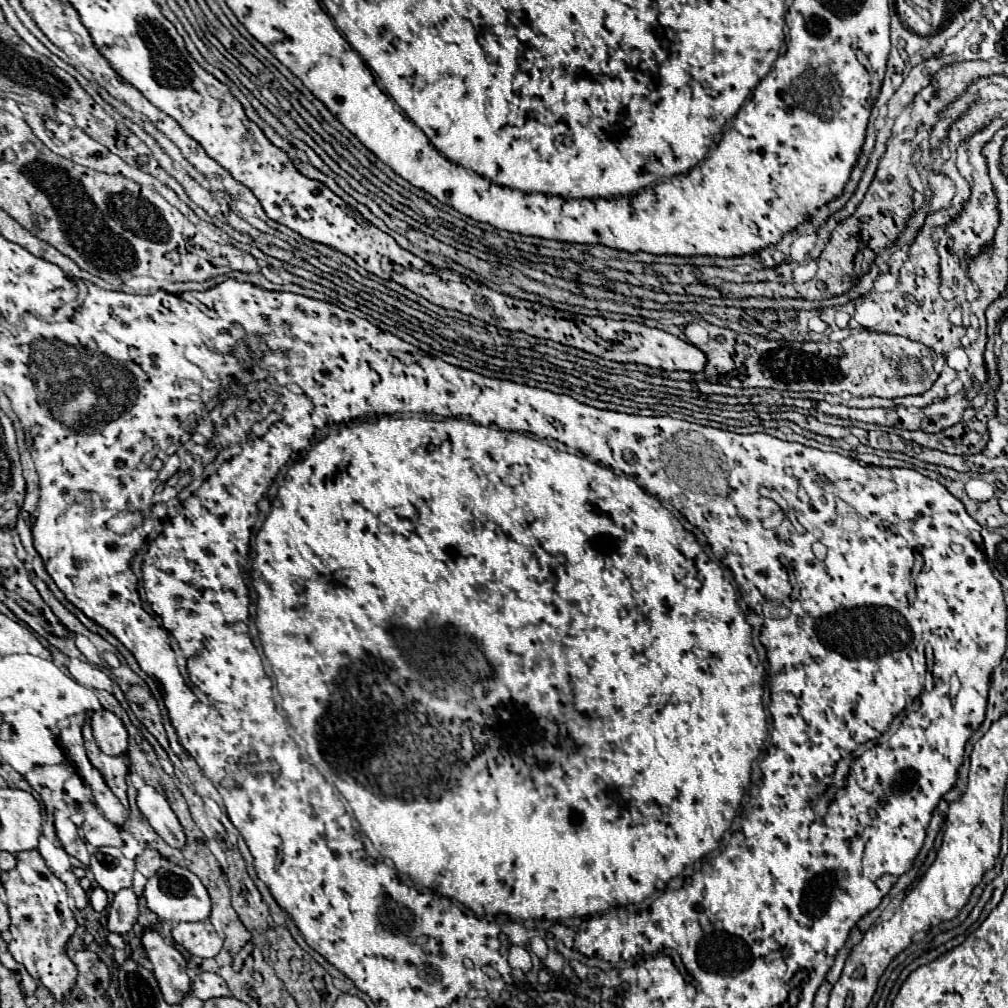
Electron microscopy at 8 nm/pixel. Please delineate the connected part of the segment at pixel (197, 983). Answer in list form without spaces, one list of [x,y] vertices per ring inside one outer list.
[[[203,971],[191,983],[191,993],[195,997],[207,1001],[207,999],[213,999],[213,997],[227,997],[229,989],[227,989],[227,983],[223,981],[223,977],[219,977],[217,973]]]

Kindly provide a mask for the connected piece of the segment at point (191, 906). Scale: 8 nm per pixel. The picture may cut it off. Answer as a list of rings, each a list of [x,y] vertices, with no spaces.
[[[179,865],[159,869],[157,875],[147,881],[143,895],[147,899],[147,907],[165,921],[173,921],[173,923],[207,921],[209,913],[211,913],[211,901],[209,901],[205,885],[201,883],[201,879],[195,873],[191,873],[189,869],[183,869]]]

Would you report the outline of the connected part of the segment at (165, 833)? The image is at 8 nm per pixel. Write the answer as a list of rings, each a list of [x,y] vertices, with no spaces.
[[[143,785],[137,789],[137,807],[143,813],[143,817],[149,821],[149,825],[171,845],[171,847],[183,847],[185,845],[185,833],[171,811],[167,799],[163,793],[153,789],[151,785]]]

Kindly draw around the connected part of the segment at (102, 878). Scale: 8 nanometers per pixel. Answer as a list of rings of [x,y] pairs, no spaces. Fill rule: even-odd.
[[[99,847],[91,855],[89,869],[95,875],[95,881],[105,891],[117,893],[119,889],[131,887],[133,873],[135,873],[135,861],[127,859],[117,847]]]

